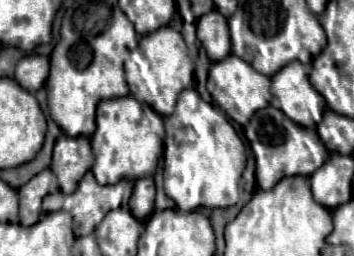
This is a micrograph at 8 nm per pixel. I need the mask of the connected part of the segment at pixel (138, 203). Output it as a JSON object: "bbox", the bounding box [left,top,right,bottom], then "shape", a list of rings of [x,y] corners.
{"bbox":[129,178,155,220],"shape":[[[139,178],[129,200],[131,214],[139,220],[147,220],[155,208],[155,182],[153,178]]]}

